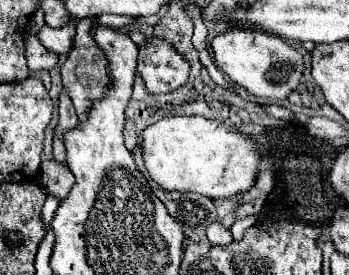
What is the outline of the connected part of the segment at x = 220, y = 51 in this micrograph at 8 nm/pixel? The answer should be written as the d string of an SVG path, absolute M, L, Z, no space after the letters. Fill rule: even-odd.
M225 31L213 39L213 55L217 67L237 85L247 89L259 99L285 101L301 81L305 63L301 53L285 43L281 37L267 35L265 31Z

